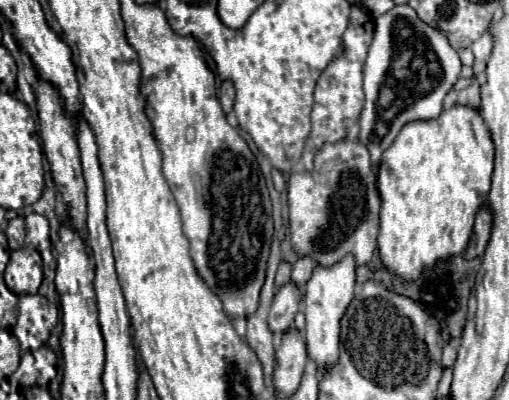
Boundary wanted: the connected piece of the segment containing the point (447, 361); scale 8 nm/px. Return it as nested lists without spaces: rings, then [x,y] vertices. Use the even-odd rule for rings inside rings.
[[[450,339],[448,345],[444,347],[444,355],[442,355],[442,365],[444,367],[452,367],[456,361],[456,349],[458,349],[458,339]]]

